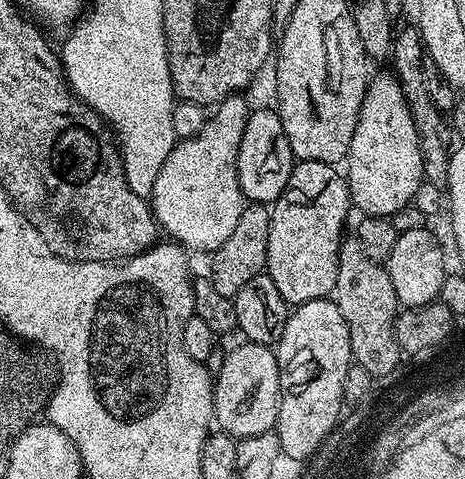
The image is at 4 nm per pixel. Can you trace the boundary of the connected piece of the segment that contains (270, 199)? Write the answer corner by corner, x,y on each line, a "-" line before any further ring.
271,106
249,110
246,130
242,132
242,145
238,145
238,185
245,200
271,205
286,189
294,166
290,141
286,141
286,129
282,129
279,110

